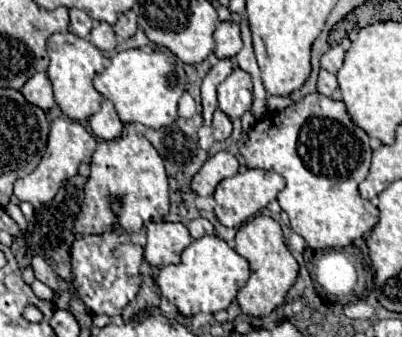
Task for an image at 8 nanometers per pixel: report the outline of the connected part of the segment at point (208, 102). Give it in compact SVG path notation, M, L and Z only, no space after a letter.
M224 58L218 60L212 70L206 74L204 82L202 82L202 116L204 116L204 124L210 126L212 122L212 114L218 106L216 102L216 88L220 86L220 82L226 80L226 76L234 70L234 60L232 58Z

